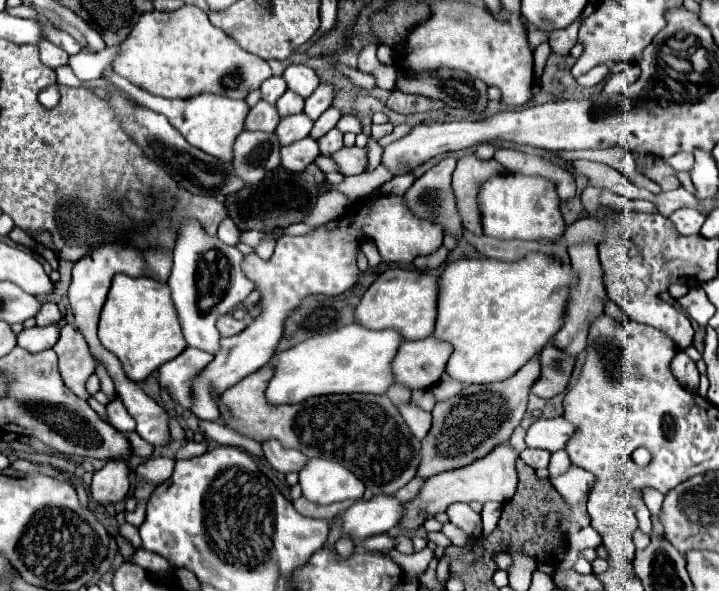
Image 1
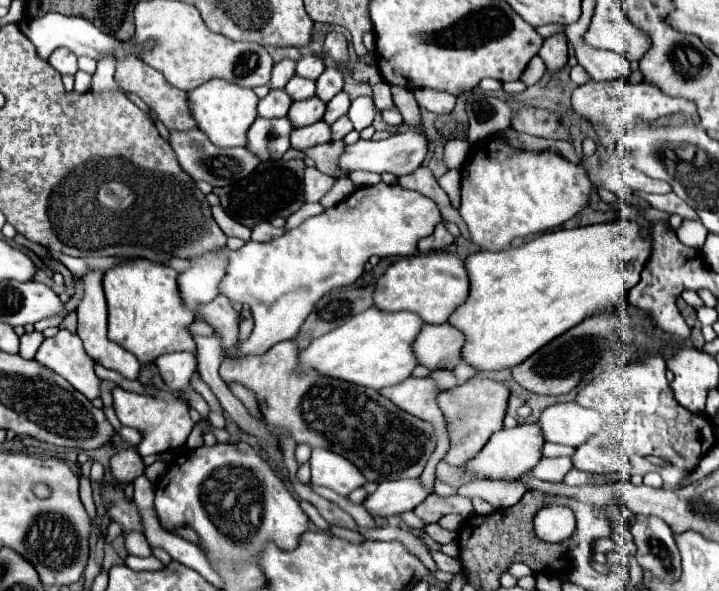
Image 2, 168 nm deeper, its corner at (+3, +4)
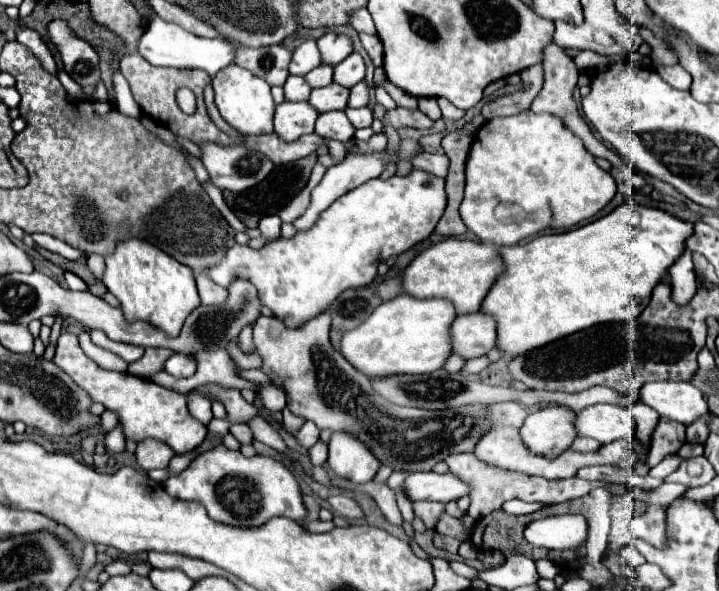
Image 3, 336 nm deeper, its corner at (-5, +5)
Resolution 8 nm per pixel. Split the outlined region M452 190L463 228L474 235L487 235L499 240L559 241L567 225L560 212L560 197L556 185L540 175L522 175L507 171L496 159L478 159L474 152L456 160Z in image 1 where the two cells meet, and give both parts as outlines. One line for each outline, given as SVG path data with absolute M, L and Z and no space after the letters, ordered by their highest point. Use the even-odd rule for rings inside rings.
M474 152L456 160L452 190L463 228L474 235L482 235L479 219L478 193L484 181L491 176L509 173L496 159L478 159Z
M510 172L491 176L480 187L477 199L483 235L499 240L559 241L567 225L556 192L556 185L540 175Z

